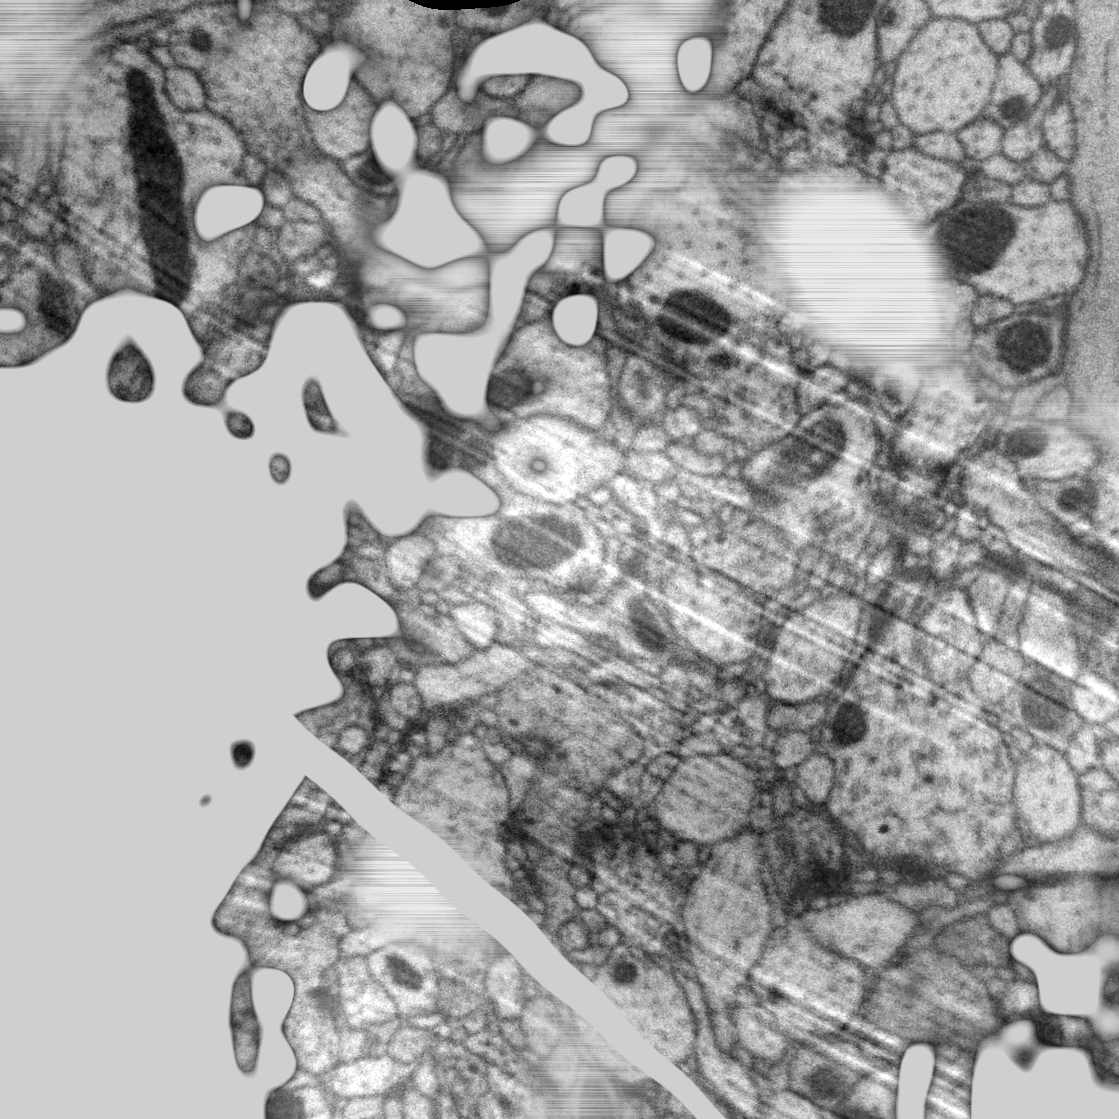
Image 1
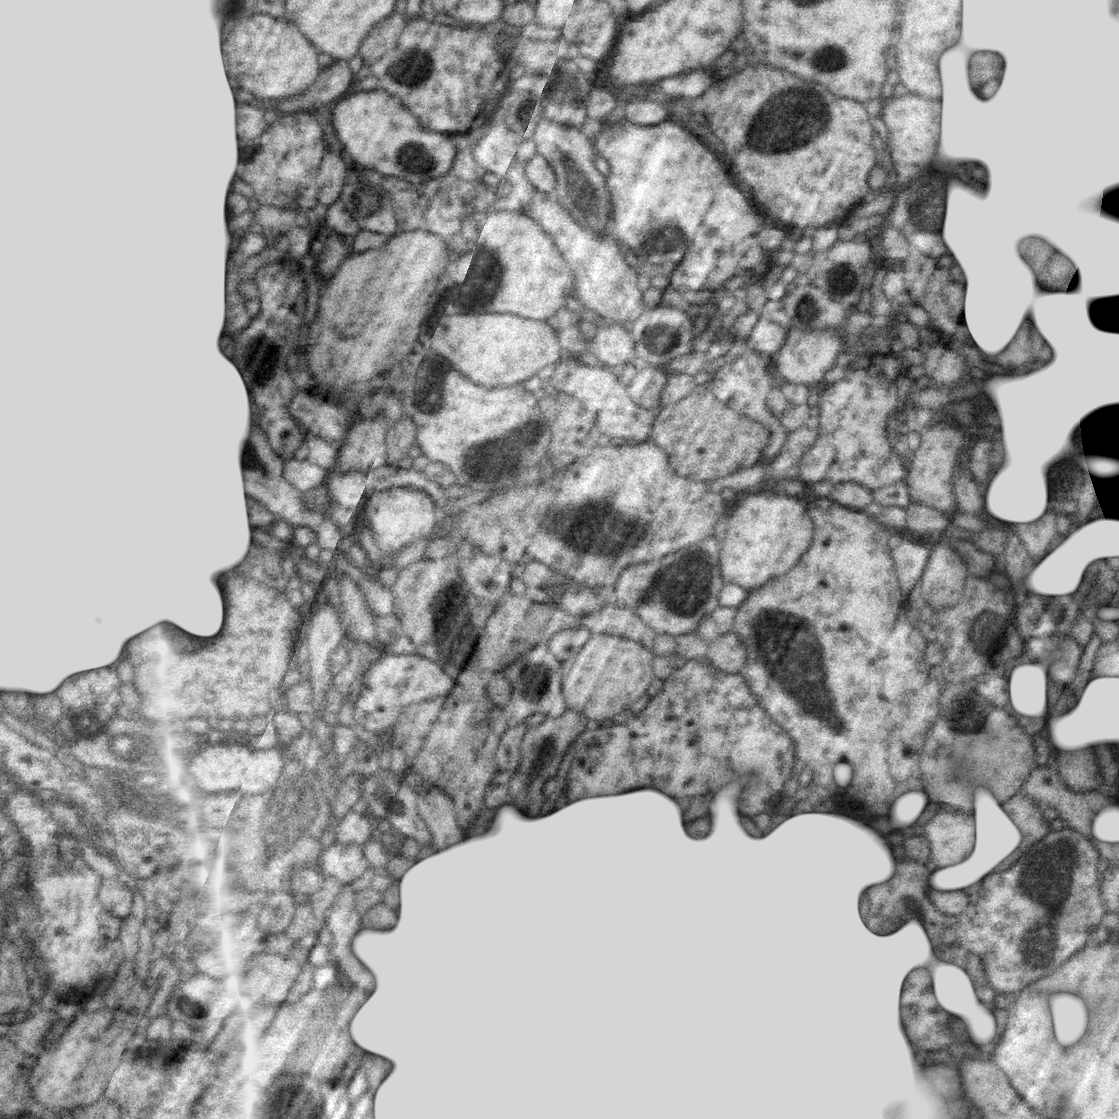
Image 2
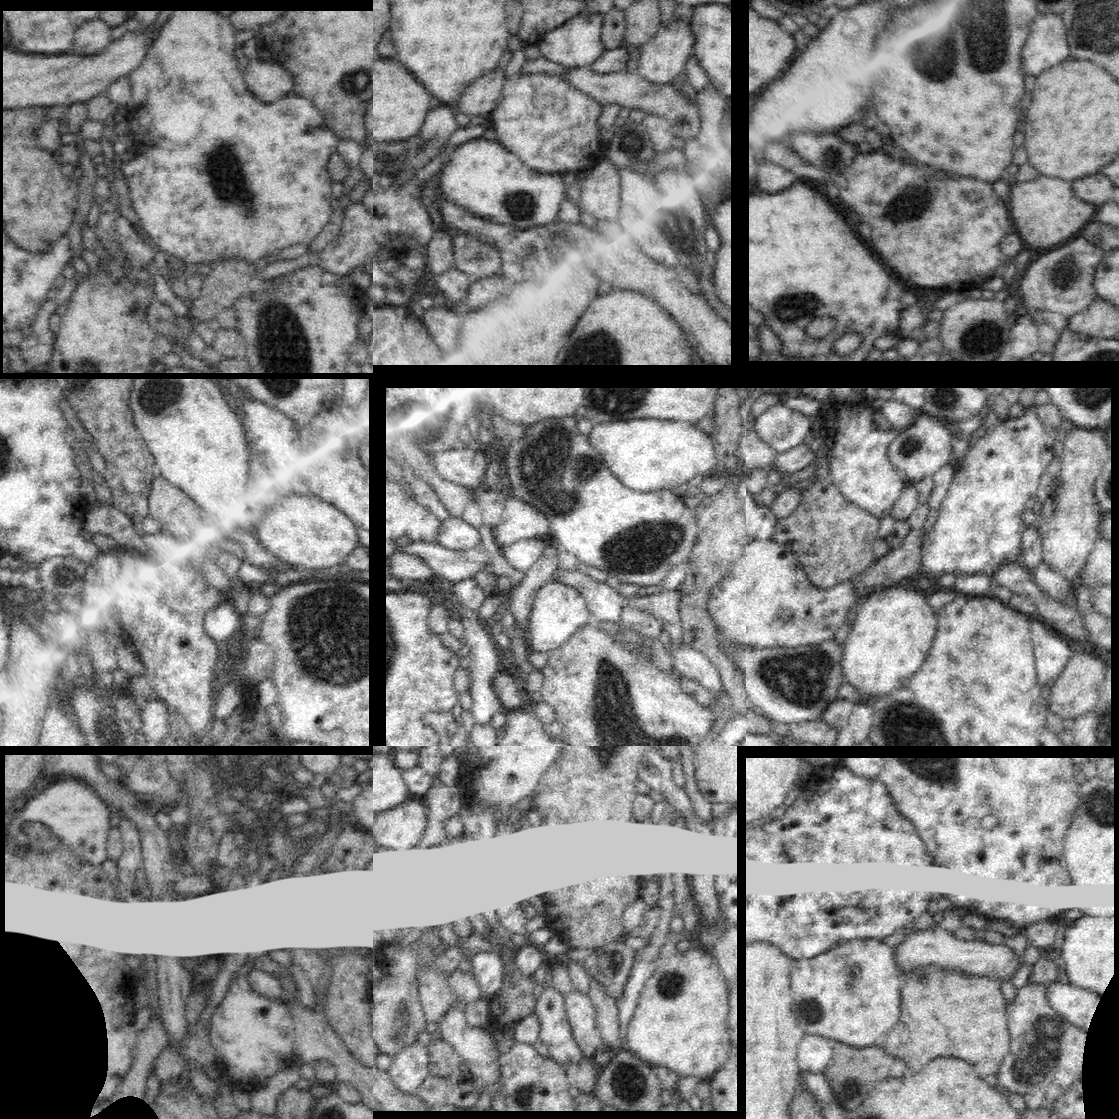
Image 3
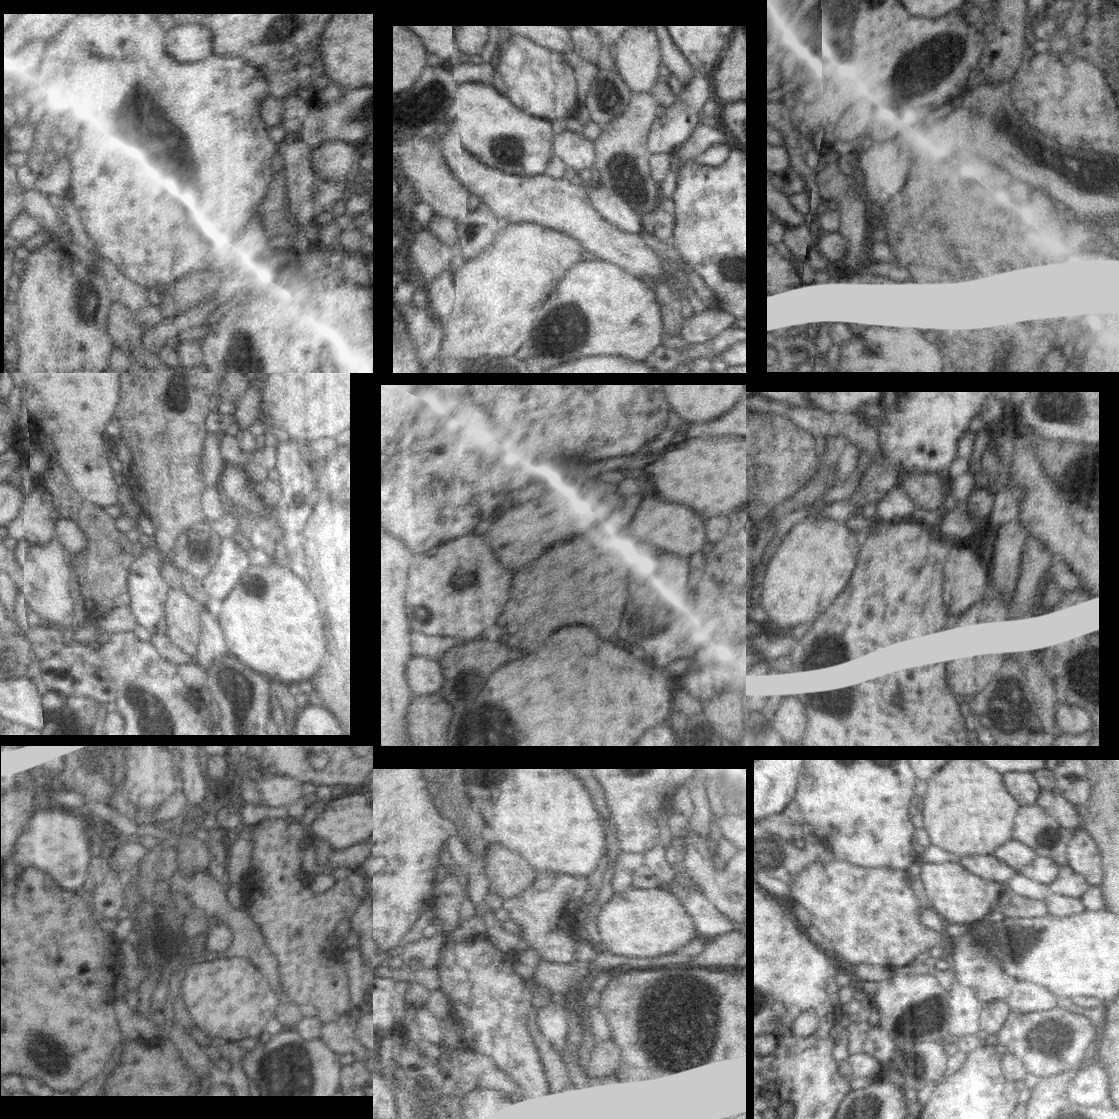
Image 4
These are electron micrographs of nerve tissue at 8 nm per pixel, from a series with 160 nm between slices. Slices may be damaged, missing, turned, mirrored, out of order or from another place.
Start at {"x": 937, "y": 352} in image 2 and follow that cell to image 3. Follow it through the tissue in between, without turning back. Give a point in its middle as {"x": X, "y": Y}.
{"x": 1067, "y": 537}

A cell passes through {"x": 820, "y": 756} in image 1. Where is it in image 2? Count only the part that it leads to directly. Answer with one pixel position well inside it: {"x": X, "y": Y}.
{"x": 727, "y": 651}

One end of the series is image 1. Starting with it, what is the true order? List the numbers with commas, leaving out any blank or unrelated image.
1, 4, 3, 2

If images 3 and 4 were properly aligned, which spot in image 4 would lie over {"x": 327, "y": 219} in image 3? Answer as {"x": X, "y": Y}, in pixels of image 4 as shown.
{"x": 269, "y": 171}

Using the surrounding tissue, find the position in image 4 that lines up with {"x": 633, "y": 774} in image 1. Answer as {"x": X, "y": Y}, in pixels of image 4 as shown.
{"x": 1061, "y": 343}

